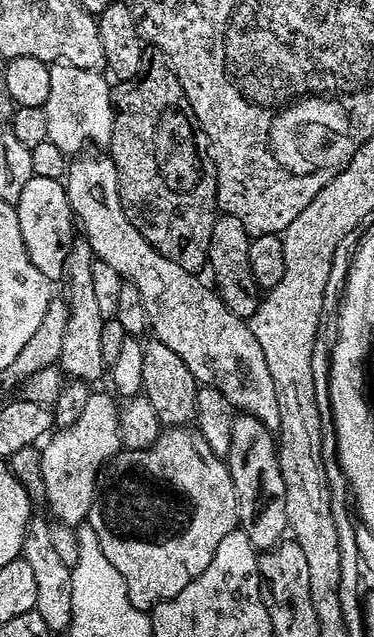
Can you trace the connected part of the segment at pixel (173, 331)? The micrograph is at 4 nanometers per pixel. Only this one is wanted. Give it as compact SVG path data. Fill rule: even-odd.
M81 154L68 165L67 179L64 181L65 193L69 196L69 208L72 210L76 223L85 233L83 239L89 244L94 257L107 266L115 266L115 270L126 281L138 288L141 302L148 316L148 327L153 328L152 335L161 340L187 366L187 370L198 385L219 390L229 400L234 409L248 414L261 421L270 430L279 429L279 404L275 394L275 382L271 382L271 370L267 370L267 362L263 358L263 350L259 350L259 342L255 342L255 334L242 317L229 309L221 297L208 283L196 280L185 268L180 268L176 259L163 258L145 241L143 234L131 226L119 198L117 185L117 167L113 157L108 154L89 156Z

